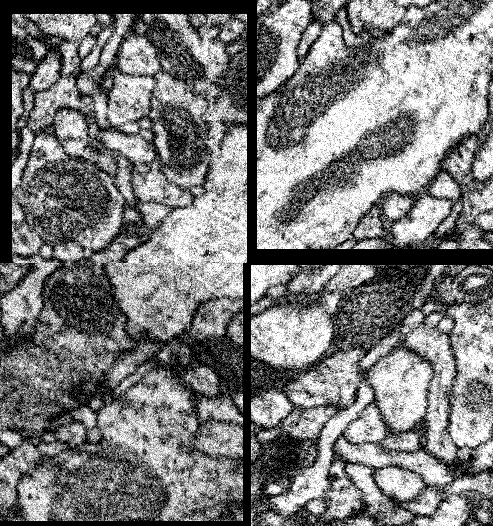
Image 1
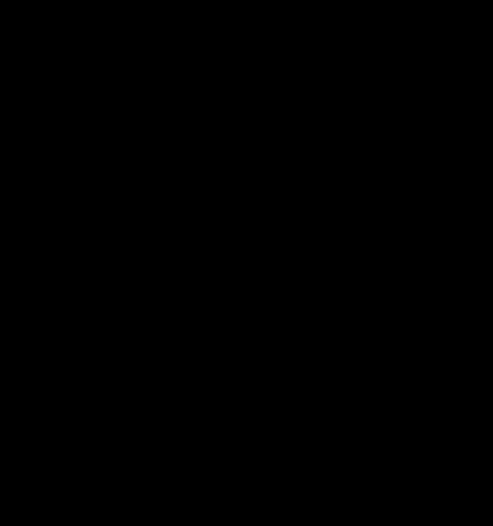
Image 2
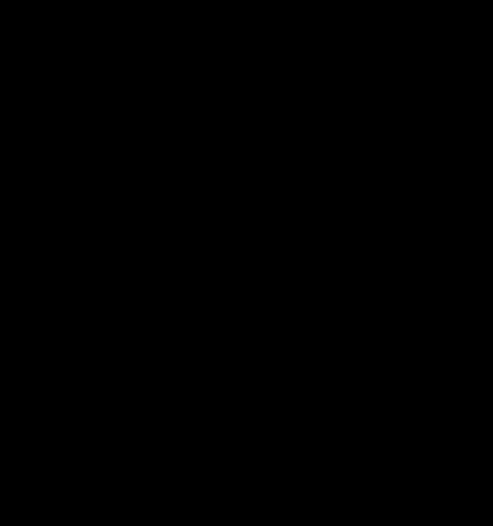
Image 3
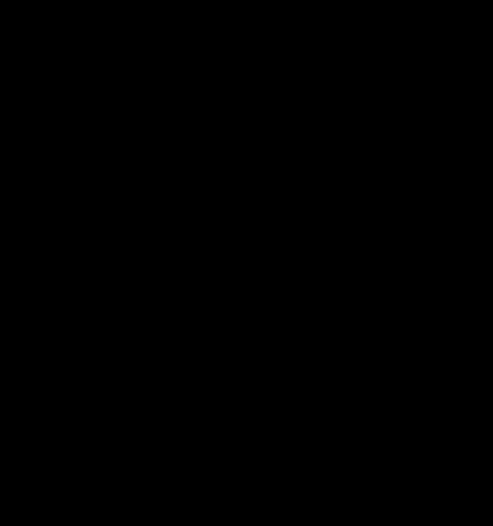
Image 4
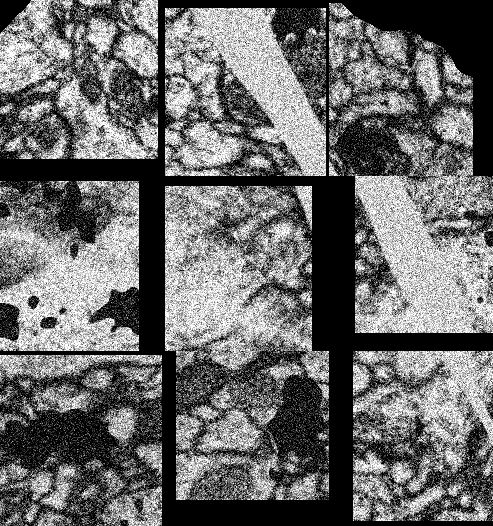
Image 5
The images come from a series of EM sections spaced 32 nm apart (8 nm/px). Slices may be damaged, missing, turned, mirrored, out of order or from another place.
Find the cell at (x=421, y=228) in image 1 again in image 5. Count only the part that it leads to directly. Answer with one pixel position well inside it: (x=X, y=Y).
(x=67, y=402)

